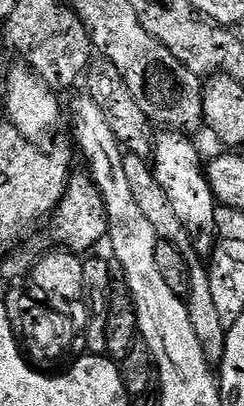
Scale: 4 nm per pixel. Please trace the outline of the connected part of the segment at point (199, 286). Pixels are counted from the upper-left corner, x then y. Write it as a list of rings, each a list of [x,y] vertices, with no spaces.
[[[127,155],[123,159],[125,175],[129,178],[129,188],[133,191],[133,199],[137,199],[137,207],[141,207],[145,219],[149,219],[149,224],[153,226],[156,237],[160,241],[171,242],[181,251],[181,255],[187,264],[189,283],[191,284],[185,300],[189,311],[189,319],[193,323],[193,331],[197,331],[197,339],[201,341],[201,347],[207,356],[207,360],[211,363],[222,362],[223,353],[227,350],[227,329],[221,317],[217,315],[217,305],[213,303],[210,272],[205,268],[204,262],[203,265],[199,262],[202,261],[200,254],[196,253],[195,246],[191,244],[181,219],[177,219],[177,215],[173,215],[173,207],[169,203],[165,191],[161,191],[152,166],[148,162],[146,165],[143,161],[146,160],[139,155]]]

